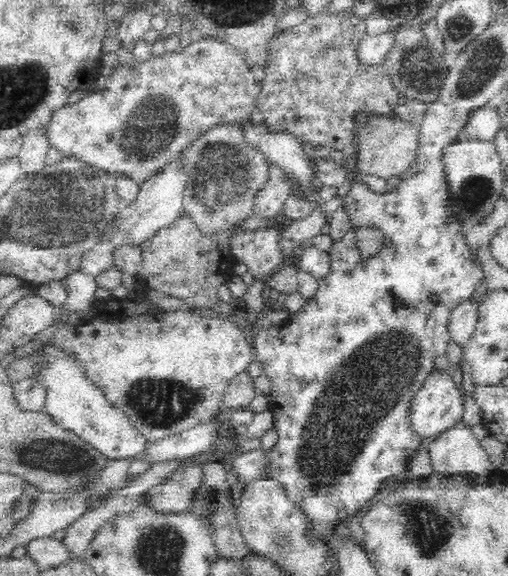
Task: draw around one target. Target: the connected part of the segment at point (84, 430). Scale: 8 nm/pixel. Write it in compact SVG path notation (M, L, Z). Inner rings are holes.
M59 348L51 350L44 361L44 367L37 378L47 390L45 413L57 425L75 432L90 443L97 451L111 460L145 459L149 442L131 424L117 407L106 401L105 395L85 378L85 370L73 356L63 354Z

